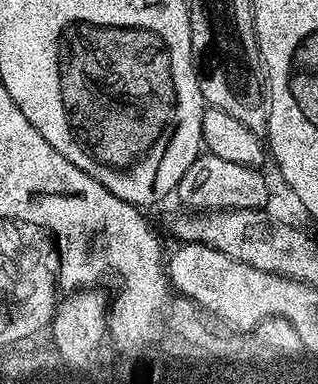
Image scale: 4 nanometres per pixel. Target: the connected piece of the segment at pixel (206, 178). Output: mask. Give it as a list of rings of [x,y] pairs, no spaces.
[[[208,152],[183,172],[183,180],[179,180],[175,191],[176,197],[181,197],[182,207],[200,208],[202,211],[211,210],[259,210],[268,207],[269,186],[261,175],[260,169],[231,164],[231,160],[223,160]]]

